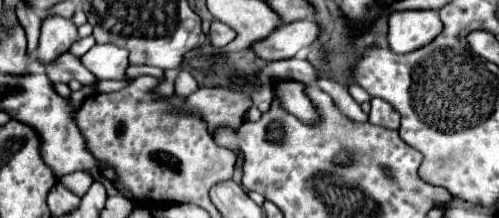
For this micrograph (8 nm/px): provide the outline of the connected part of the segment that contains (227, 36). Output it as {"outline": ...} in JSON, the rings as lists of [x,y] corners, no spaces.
{"outline":[[[214,20],[212,24],[210,24],[210,44],[216,48],[216,50],[220,50],[220,48],[224,48],[230,40],[234,40],[234,30],[230,30],[230,26],[226,26],[226,24],[222,24],[222,22],[218,22],[218,20]]]}

